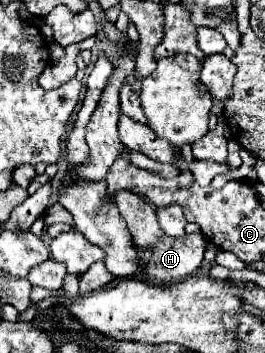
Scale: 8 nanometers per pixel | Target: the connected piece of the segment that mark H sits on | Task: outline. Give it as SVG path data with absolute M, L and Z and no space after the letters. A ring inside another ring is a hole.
M117 192L111 198L117 204L119 214L127 222L127 228L131 232L133 242L139 244L137 258L141 264L141 272L145 272L149 276L149 280L153 280L159 286L171 286L183 278L193 276L201 268L203 254L205 254L205 242L207 242L207 240L201 242L201 238L203 238L201 232L187 234L183 238L171 238L159 228L157 214L147 200L139 198L137 194L131 194L131 192Z

